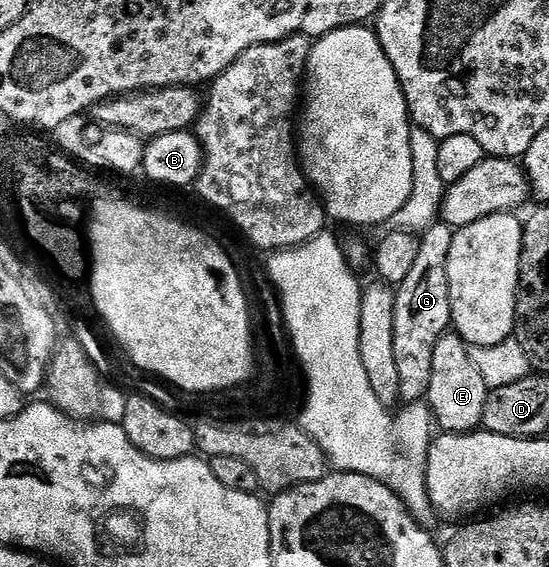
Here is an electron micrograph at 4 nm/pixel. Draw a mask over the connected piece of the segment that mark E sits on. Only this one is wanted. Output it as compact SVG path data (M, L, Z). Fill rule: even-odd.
M454 333L441 336L437 349L433 349L433 377L426 398L434 422L440 423L444 432L474 432L482 424L488 394L485 379L470 356L469 344Z

